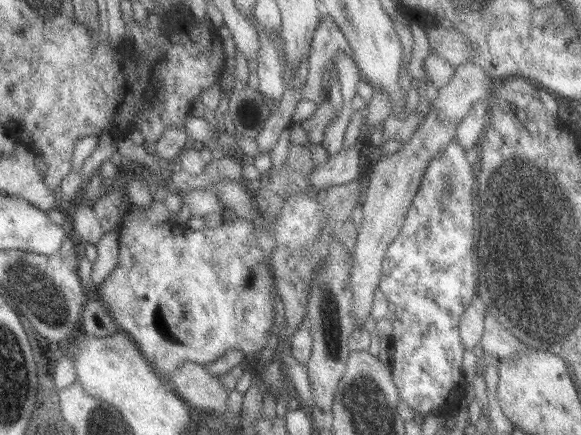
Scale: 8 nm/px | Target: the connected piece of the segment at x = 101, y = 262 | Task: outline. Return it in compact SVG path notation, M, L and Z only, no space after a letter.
M113 230L103 233L94 246L97 248L97 256L91 266L91 278L88 281L90 291L103 283L103 279L115 268L117 263L117 234Z

